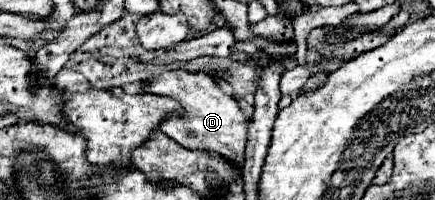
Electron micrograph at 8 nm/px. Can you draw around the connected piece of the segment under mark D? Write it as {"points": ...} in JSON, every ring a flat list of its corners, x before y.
{"points":[[184,69,164,71,158,77,146,79,142,91,150,91,156,95,172,97,180,103,182,113,174,113,166,117,158,129,178,141,184,147,204,149,210,153,218,153,226,157,228,161,234,161,238,165,244,163,244,147,246,147,246,129,248,129,248,117,242,115,240,105,234,97,226,95,220,85,206,73,188,73]]}

